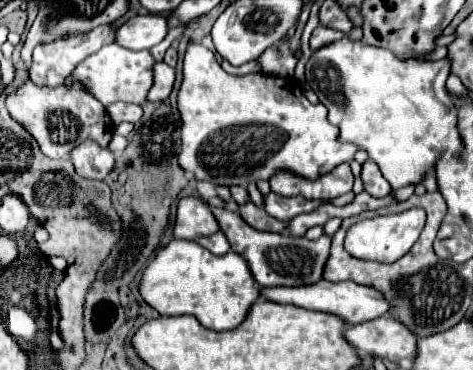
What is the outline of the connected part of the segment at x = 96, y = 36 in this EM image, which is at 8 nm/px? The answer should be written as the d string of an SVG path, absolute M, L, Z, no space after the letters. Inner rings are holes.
M103 25L85 35L41 45L33 53L31 67L27 67L27 77L39 87L51 87L51 79L67 79L67 75L71 75L83 59L99 51L103 45L113 43L113 39L115 29L111 25Z

